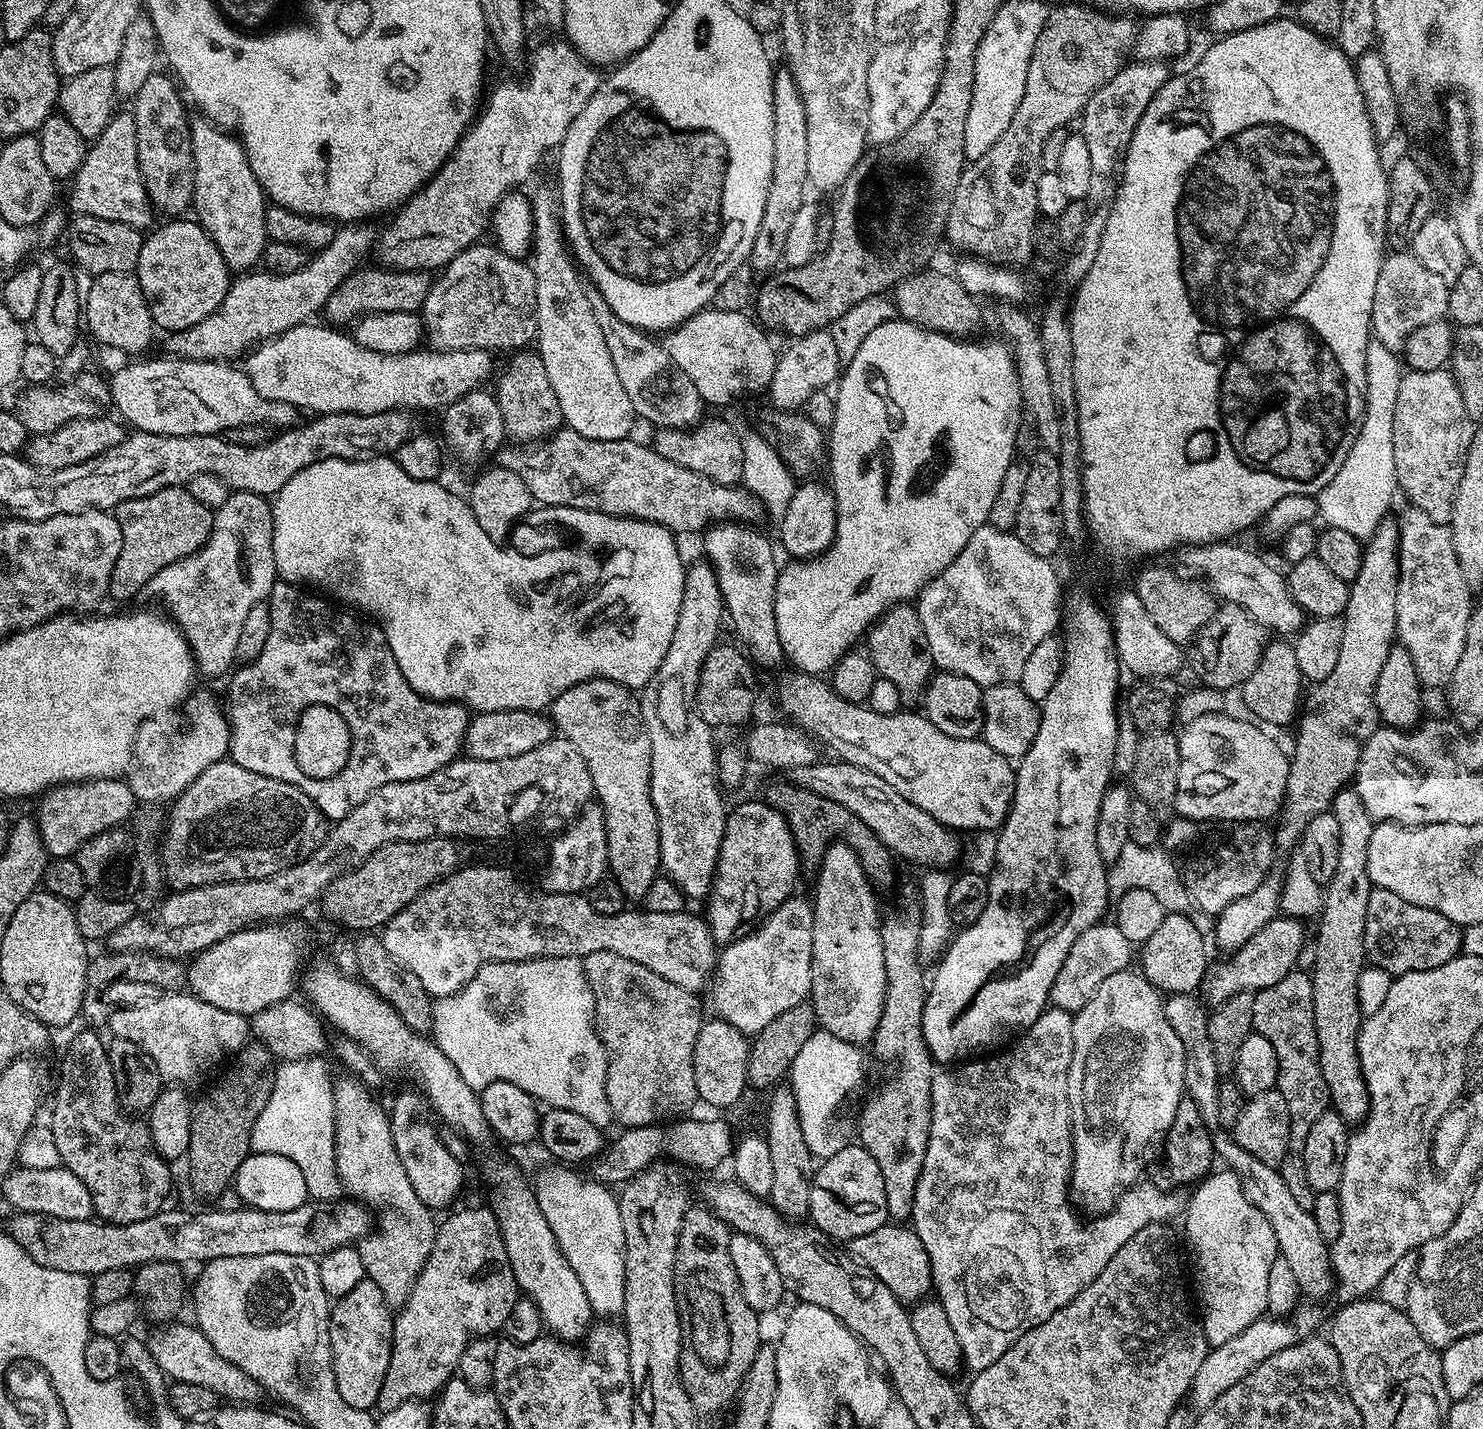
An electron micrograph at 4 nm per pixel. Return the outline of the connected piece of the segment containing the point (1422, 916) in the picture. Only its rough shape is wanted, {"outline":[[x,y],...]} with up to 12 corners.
{"outline":[[1373,887],[1364,951],[1393,977],[1461,955],[1461,925]]}

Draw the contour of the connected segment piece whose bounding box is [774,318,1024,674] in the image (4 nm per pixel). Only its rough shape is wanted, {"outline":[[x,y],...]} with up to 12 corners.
{"outline":[[876,327],[838,380],[836,533],[779,569],[828,674],[988,524],[1003,339]]}

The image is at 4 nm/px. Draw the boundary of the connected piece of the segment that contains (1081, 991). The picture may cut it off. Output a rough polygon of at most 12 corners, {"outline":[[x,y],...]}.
{"outline":[[1115,922],[1063,953],[1051,1003],[1075,1014],[1110,974],[1133,963]]}

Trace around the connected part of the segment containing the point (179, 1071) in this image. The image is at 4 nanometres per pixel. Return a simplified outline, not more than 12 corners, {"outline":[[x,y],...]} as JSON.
{"outline":[[180,990],[115,1009],[161,1081],[189,1086],[249,1043],[245,1017]]}

